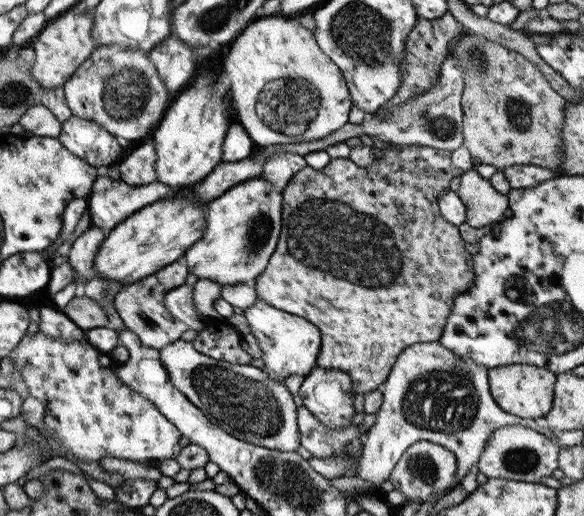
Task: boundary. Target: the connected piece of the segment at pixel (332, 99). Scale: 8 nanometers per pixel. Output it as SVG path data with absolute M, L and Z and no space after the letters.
M259 16L252 20L230 43L230 51L224 63L224 71L230 76L229 92L235 101L235 109L240 117L241 127L248 133L250 139L256 146L268 146L275 144L295 144L302 142L318 141L323 137L332 135L340 128L349 123L350 109L352 109L353 101L351 100L350 91L346 81L344 80L341 70L332 62L318 47L313 31L307 30L298 17L289 18L288 16Z

